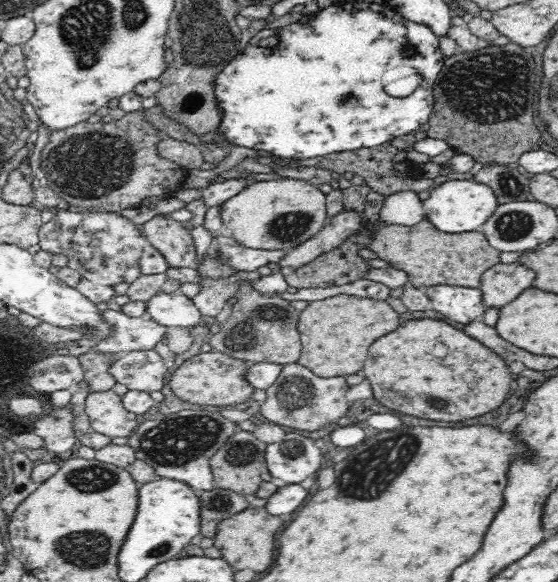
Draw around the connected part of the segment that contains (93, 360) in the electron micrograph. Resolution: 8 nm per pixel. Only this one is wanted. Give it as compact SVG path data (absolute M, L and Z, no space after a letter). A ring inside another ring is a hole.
M90 351L77 356L84 369L84 382L88 384L88 393L108 392L115 385L114 377L108 373L109 355Z

